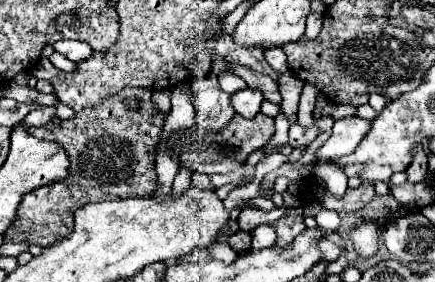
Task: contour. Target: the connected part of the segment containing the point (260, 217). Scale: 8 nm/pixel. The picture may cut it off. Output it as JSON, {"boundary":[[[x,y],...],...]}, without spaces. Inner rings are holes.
{"boundary":[[[285,203],[281,207],[275,207],[273,211],[267,211],[267,213],[261,211],[261,209],[249,209],[249,207],[245,207],[245,209],[241,209],[239,219],[237,219],[239,229],[253,231],[261,223],[273,223],[273,221],[277,221],[283,215],[283,209],[285,209]]]}

